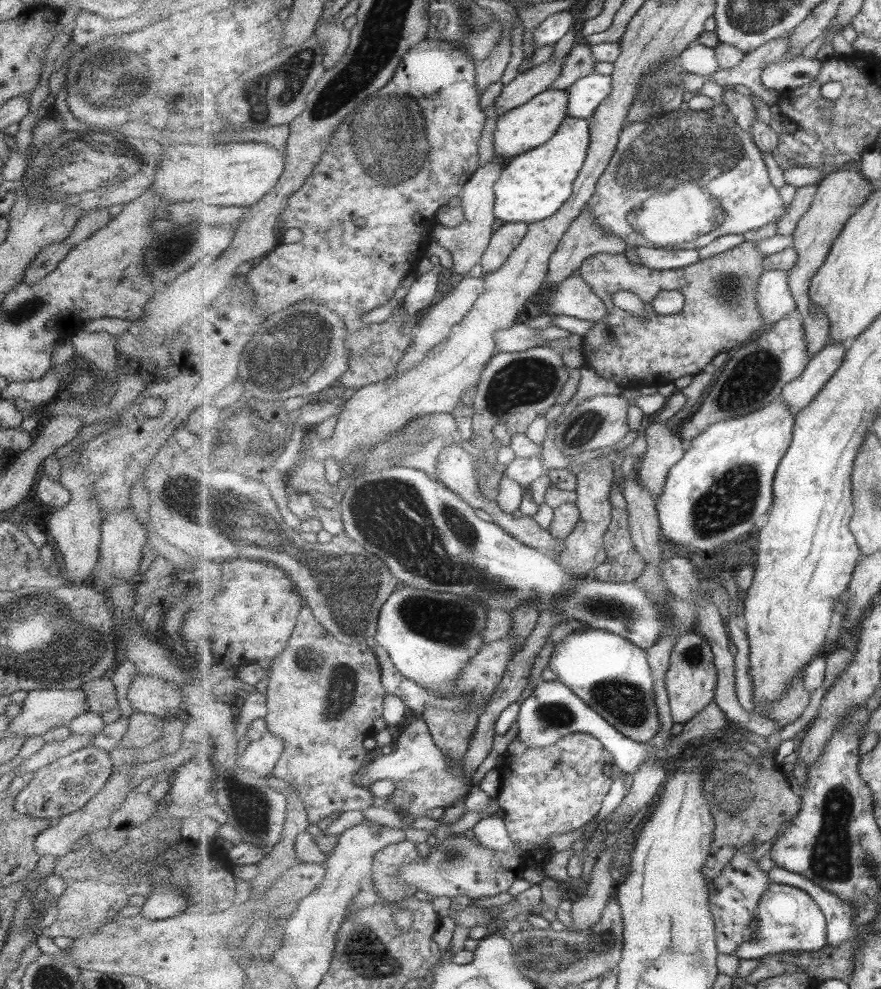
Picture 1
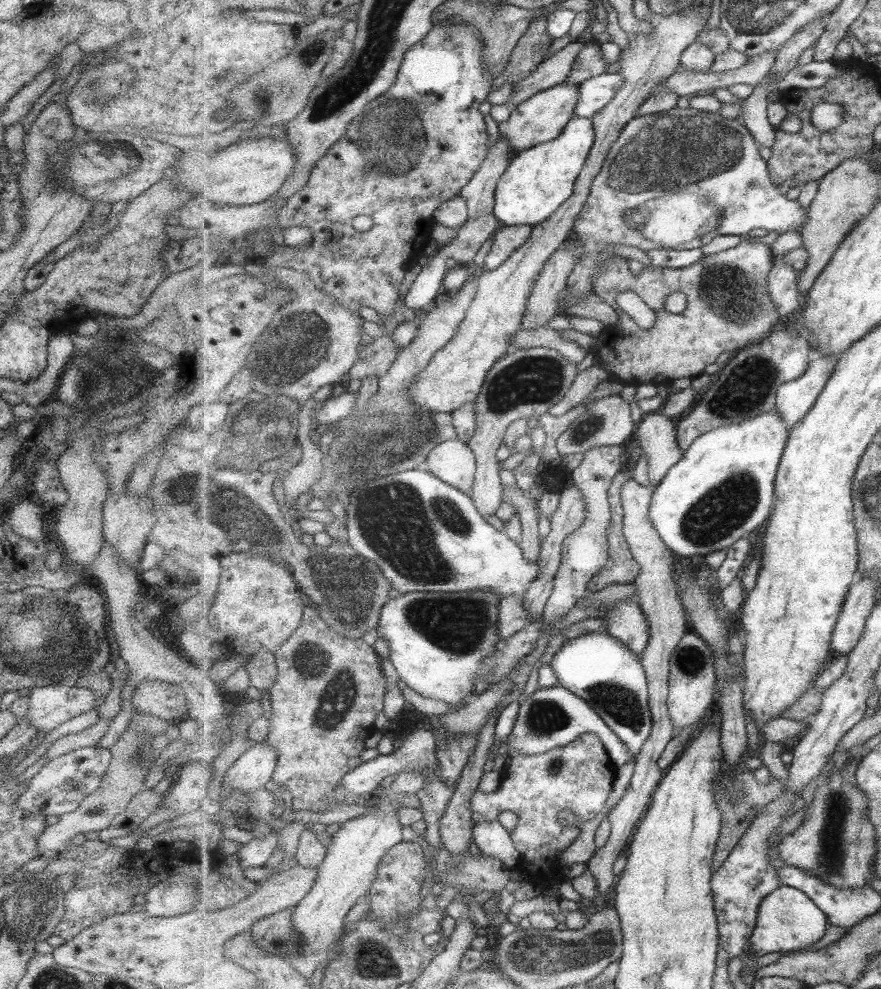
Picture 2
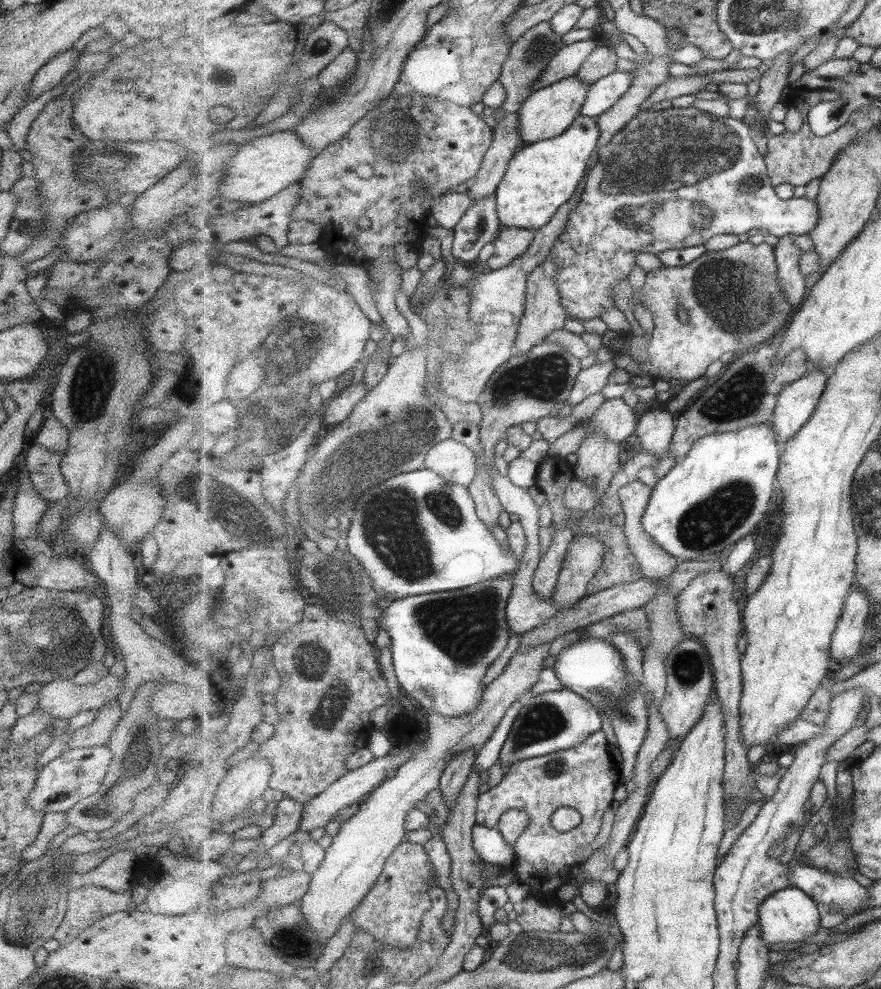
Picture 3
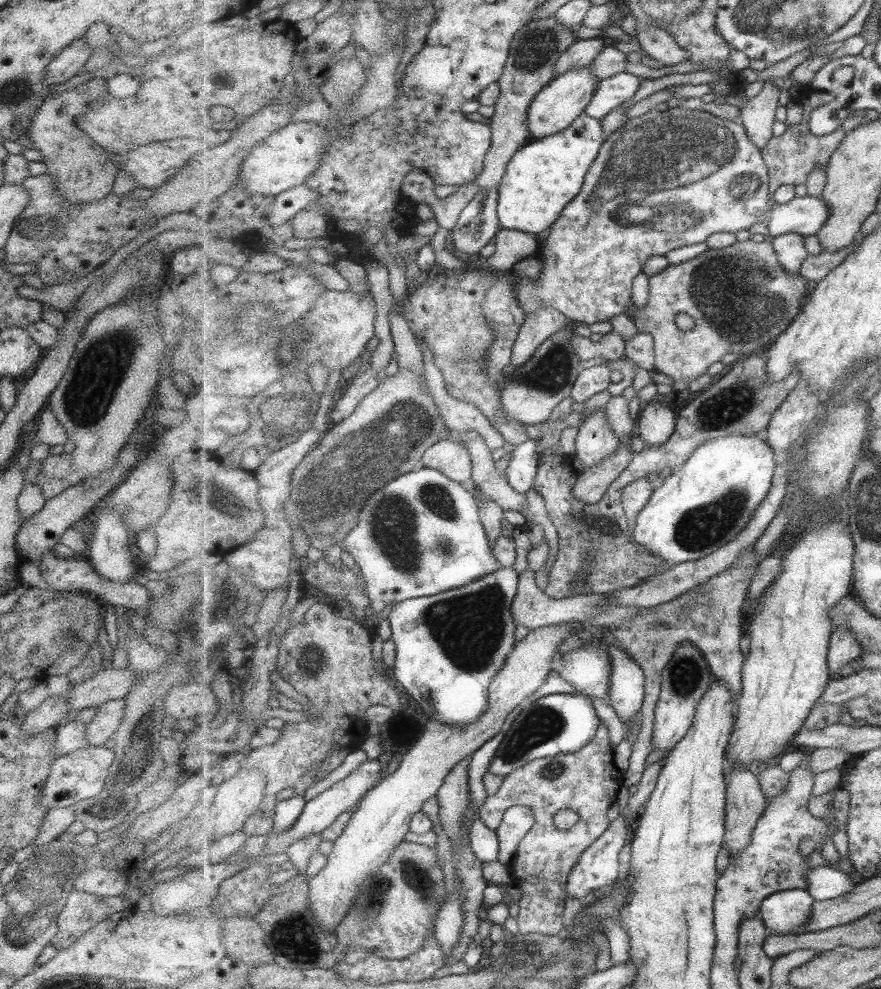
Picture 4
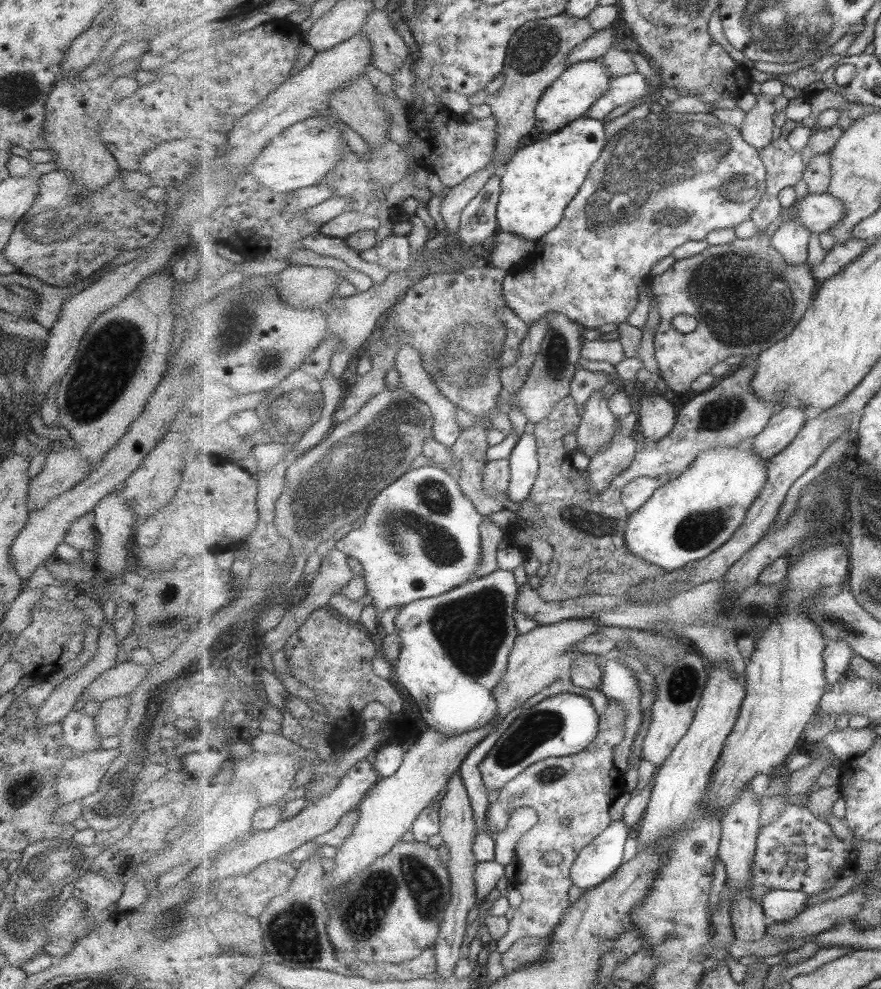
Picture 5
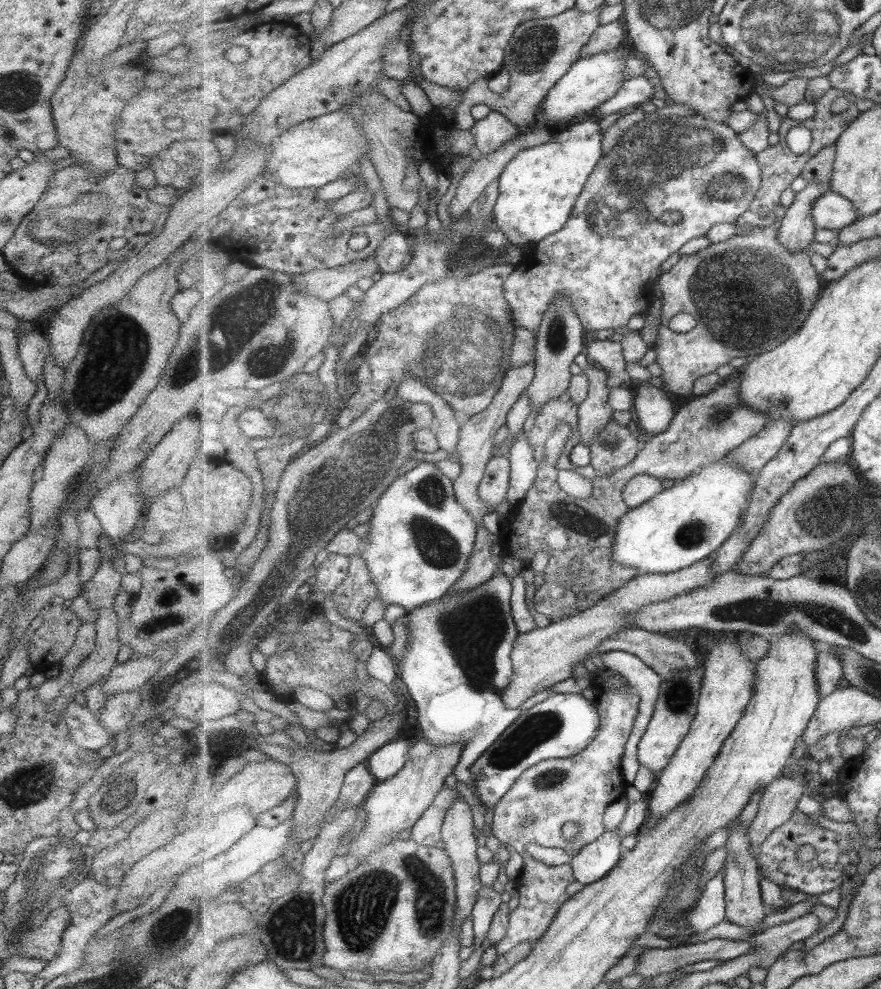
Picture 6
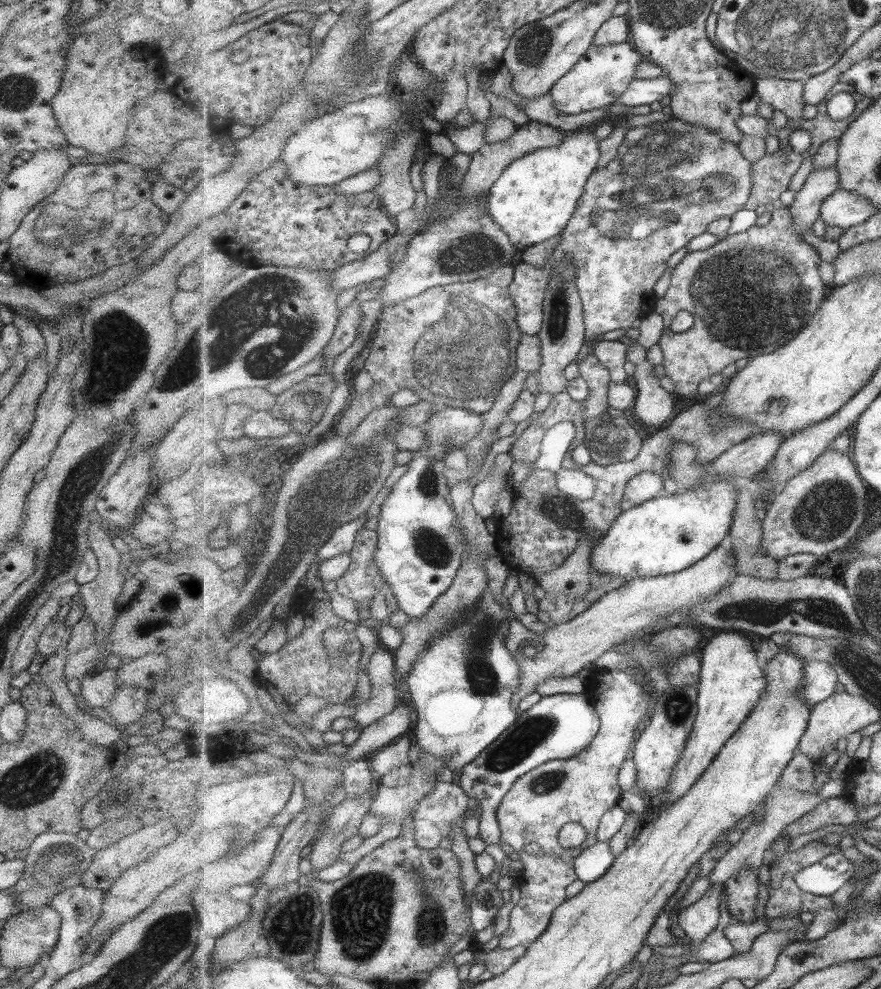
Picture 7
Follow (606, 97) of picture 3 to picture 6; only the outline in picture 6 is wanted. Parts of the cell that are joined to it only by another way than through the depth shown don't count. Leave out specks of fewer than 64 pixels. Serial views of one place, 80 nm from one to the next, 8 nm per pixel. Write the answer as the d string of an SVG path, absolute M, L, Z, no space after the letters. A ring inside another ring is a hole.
M645 76L626 79L621 91L615 95L615 98L601 105L594 113L594 118L600 119L615 113L622 113L638 108L653 100L655 88Z

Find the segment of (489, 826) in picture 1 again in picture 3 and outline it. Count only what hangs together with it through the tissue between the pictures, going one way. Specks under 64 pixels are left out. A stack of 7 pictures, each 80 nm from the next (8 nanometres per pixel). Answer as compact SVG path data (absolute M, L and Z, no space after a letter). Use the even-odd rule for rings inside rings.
M477 823L473 826L475 850L488 864L503 865L511 868L516 855L497 828L489 828Z

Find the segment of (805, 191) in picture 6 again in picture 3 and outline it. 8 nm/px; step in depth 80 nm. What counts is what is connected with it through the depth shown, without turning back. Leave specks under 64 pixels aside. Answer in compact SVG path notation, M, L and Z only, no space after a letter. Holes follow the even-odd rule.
M791 235L779 239L780 241L775 246L779 282L788 303L797 310L809 294L808 277L802 273L801 268L804 251L795 244Z

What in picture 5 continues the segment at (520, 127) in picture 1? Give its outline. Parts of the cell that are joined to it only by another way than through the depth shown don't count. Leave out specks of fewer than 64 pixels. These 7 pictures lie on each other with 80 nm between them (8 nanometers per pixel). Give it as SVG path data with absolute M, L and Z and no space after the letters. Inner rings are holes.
M603 58L581 61L569 66L559 77L559 80L547 89L545 95L537 104L535 128L538 135L544 137L552 135L575 122L575 120L586 116L593 109L595 103L611 91L612 82L614 82L614 76L606 67Z

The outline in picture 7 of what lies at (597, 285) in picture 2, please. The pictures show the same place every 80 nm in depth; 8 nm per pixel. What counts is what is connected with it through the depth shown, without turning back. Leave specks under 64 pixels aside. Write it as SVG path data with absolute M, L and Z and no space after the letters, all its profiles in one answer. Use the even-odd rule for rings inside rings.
M788 207L772 210L771 219L764 227L754 227L745 233L737 235L731 234L727 239L722 239L719 244L707 250L691 251L681 261L681 264L674 268L668 290L663 297L658 299L658 303L656 304L656 311L663 316L666 328L663 333L663 338L659 342L664 354L663 366L668 370L667 377L671 379L675 385L676 394L688 397L699 396L701 394L700 385L705 380L721 374L721 370L725 370L729 364L733 364L737 362L737 360L741 360L741 358L755 358L759 355L771 354L786 344L789 344L802 330L805 330L814 316L819 313L819 309L827 298L827 296L825 296L825 289L827 292L827 289L830 287L823 284L823 280L821 280L821 274L819 274L819 262L821 262L821 260L819 250L797 234L794 214L791 208ZM682 310L688 310L691 314L694 314L696 323L690 330L678 333L672 329L672 324L675 320L675 316Z

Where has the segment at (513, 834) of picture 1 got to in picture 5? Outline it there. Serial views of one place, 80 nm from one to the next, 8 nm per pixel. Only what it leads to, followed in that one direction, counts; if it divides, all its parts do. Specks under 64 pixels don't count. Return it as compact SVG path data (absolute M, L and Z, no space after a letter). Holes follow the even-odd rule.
M608 699L606 711L600 715L599 735L585 751L573 756L551 757L532 764L516 776L510 784L506 784L497 800L490 806L487 818L489 818L490 830L495 833L503 832L509 826L512 814L518 808L529 806L534 808L540 816L539 822L523 834L516 844L516 854L519 859L513 884L521 892L523 900L510 920L508 933L497 941L497 951L501 955L509 951L519 939L527 936L550 937L555 927L563 920L564 912L571 904L569 890L574 884L571 869L573 869L575 859L612 823L610 815L612 804L623 793L628 792L625 786L625 773L616 765L616 748L625 742L627 738L625 731L627 731L627 712L623 710L623 705L620 705L619 701ZM566 818L570 820L568 825L564 823ZM549 850L555 850L563 856L562 861L556 866L549 866L543 859L543 854Z

